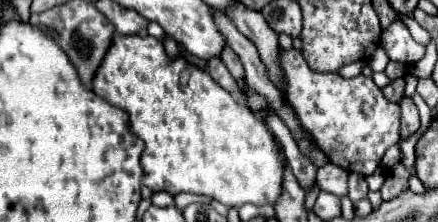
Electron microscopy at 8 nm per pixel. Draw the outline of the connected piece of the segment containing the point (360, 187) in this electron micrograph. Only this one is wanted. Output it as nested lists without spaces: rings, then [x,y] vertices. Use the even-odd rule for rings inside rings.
[[[349,174],[349,198],[351,202],[357,202],[361,198],[367,198],[367,182],[359,174]]]

